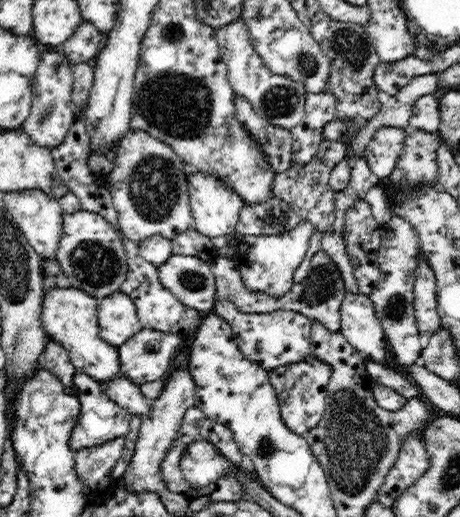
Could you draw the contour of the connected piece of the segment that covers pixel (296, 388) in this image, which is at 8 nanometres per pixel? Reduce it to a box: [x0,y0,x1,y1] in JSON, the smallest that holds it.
[269,353,333,436]

